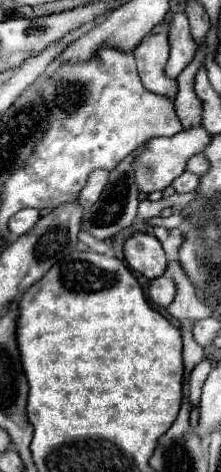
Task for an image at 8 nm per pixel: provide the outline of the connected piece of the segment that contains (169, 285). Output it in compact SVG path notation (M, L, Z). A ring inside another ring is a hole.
M161 275L157 279L151 281L149 285L149 299L155 303L155 305L161 305L161 307L167 307L175 297L175 285L173 285L173 279L169 279L167 275Z

